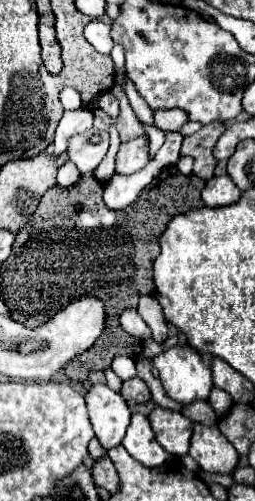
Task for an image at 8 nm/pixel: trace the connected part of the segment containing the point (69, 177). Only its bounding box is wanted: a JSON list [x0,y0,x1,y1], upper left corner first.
[57,161,81,187]

